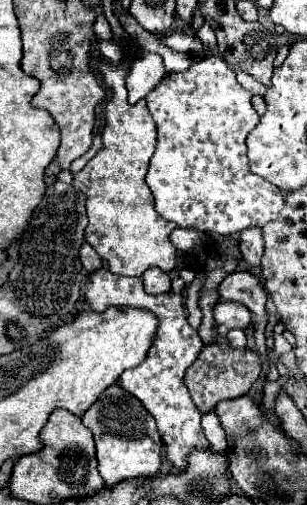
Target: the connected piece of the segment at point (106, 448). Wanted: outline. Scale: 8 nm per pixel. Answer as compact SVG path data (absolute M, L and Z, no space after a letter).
M118 383L110 385L82 415L82 423L94 433L96 443L96 459L98 471L104 483L116 485L124 479L132 479L138 475L156 475L162 459L162 441L156 431L156 423L152 415L144 409L144 405L130 393L126 393Z

